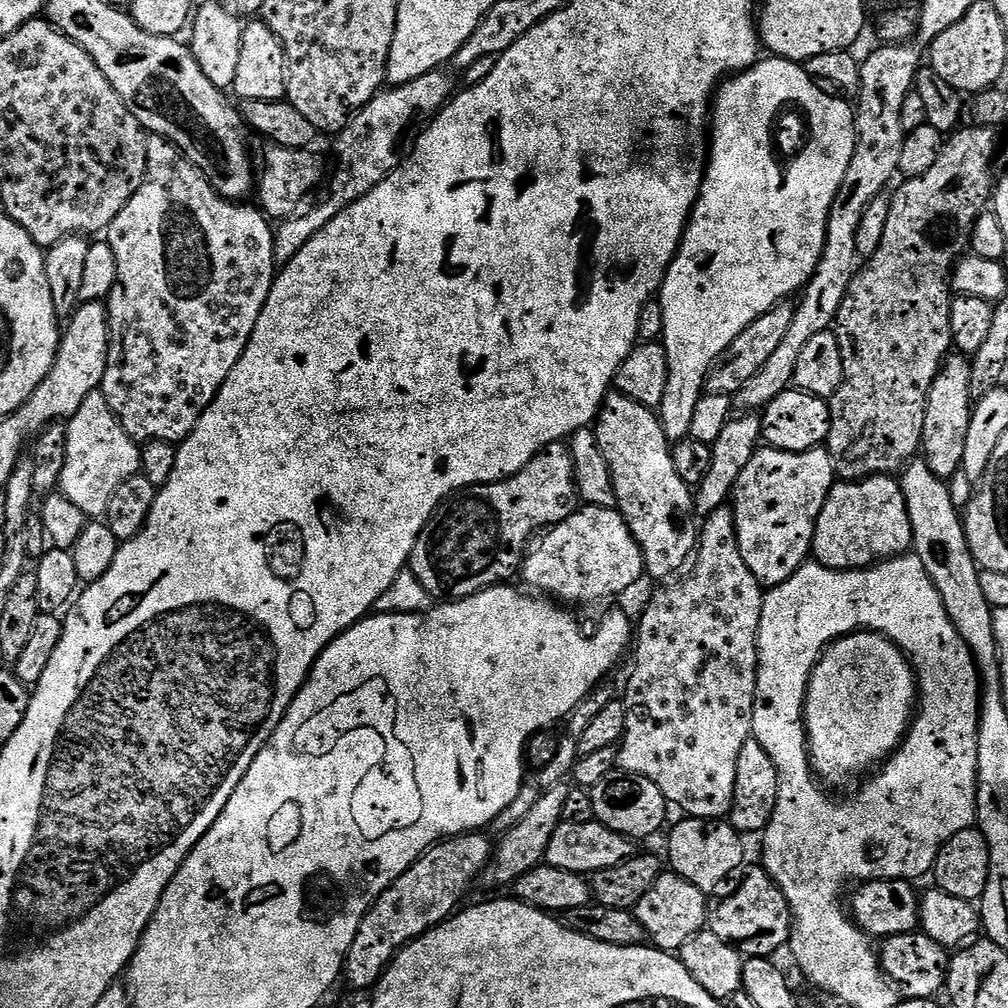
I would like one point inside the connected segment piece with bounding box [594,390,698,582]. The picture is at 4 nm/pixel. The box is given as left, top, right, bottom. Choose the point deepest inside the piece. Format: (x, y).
(658, 508)

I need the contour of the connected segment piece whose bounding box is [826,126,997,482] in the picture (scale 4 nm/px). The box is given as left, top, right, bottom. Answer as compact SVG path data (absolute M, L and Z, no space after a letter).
M967 126L961 127L959 130L951 133L950 139L946 144L946 155L940 163L937 163L934 167L931 167L925 176L916 176L913 180L908 180L901 186L897 192L894 192L892 196L892 205L890 206L890 218L886 218L886 234L882 234L882 246L878 246L878 250L872 256L867 257L866 263L868 264L857 271L856 277L850 282L850 286L846 290L846 298L842 298L842 306L838 310L836 315L836 322L834 325L834 331L838 338L838 346L842 350L842 382L838 386L838 390L830 398L830 407L832 409L832 421L830 422L830 434L826 441L826 447L830 455L832 455L832 461L836 467L837 477L844 482L859 482L861 480L867 480L870 476L892 476L893 474L903 473L904 469L908 467L910 461L921 451L922 448L922 426L924 425L924 419L926 418L926 402L928 401L928 395L930 394L930 386L934 382L934 378L940 372L940 365L948 359L950 353L953 351L952 347L952 335L950 334L950 308L954 299L953 289L950 287L950 273L955 269L958 261L969 251L972 243L972 231L974 226L978 222L978 218L983 216L986 209L989 207L992 199L992 189L994 187L994 175L992 176L992 163L996 160L996 132L997 129L992 126Z

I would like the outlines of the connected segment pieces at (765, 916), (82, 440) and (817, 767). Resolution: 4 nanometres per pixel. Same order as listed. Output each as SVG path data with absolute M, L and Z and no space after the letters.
M763 866L734 870L722 881L708 902L707 931L718 934L722 942L736 949L741 956L775 957L780 947L787 945L792 936L792 915L776 883Z
M103 391L92 392L90 398L82 402L78 414L67 421L67 426L66 466L62 470L59 491L89 518L103 517L110 498L114 498L114 490L118 490L126 478L139 473L141 445L126 434L114 410L110 410Z
M857 630L835 641L821 655L812 672L808 680L808 696L804 700L804 731L808 738L808 762L813 772L825 785L840 784L887 761L900 747L910 727L917 700L914 669L908 657L891 640L875 632Z

